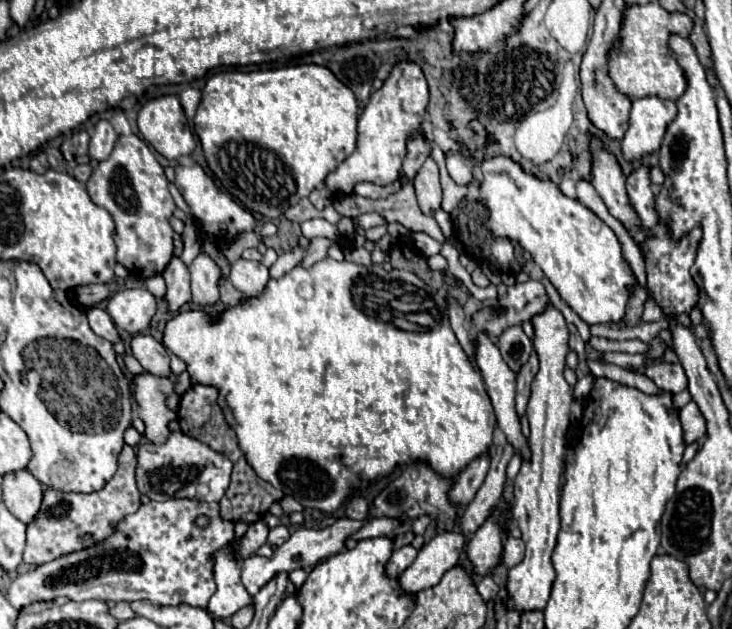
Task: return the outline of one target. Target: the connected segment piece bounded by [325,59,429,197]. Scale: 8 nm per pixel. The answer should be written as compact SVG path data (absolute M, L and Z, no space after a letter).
M401 59L393 67L391 75L385 79L383 87L371 93L371 99L357 123L355 151L345 161L341 161L333 173L327 175L325 183L329 185L333 195L335 197L341 197L343 193L349 195L353 193L355 183L361 181L371 181L375 185L391 185L393 181L397 181L401 173L401 161L407 153L405 149L407 137L413 131L421 131L421 121L425 117L427 103L429 103L429 89L419 63L411 59Z

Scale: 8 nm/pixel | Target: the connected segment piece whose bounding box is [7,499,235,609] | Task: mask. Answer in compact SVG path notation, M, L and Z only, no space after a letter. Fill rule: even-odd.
M167 499L167 501L149 501L141 505L137 513L127 515L117 523L113 533L79 551L61 555L49 563L35 565L27 573L21 573L13 579L7 599L15 609L23 609L35 601L53 601L57 597L69 597L73 601L85 599L103 599L103 601L151 601L155 607L177 607L193 605L205 609L211 595L215 593L213 565L215 553L225 549L235 539L235 523L227 523L219 517L219 503L203 503L195 499ZM205 515L209 519L207 527L197 527L195 519Z

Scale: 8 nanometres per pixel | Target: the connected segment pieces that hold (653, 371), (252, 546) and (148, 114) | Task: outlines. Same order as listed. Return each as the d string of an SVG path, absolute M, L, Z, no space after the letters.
M651 363L651 365L643 365L633 369L639 375L649 377L659 389L669 391L669 393L681 393L687 389L687 377L683 367L679 367L679 363Z
M259 519L257 523L251 523L249 529L247 529L247 533L245 533L243 539L241 539L239 555L241 555L243 559L253 557L253 555L257 553L257 549L267 543L267 533L269 533L269 529L267 529L267 525L265 525L263 519Z
M177 95L151 99L137 117L141 135L159 151L165 159L175 161L183 155L191 155L195 139Z

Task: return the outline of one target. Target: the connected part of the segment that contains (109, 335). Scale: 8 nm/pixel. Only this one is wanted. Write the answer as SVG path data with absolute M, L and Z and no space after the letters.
M91 307L91 309L87 311L87 319L89 319L91 329L93 329L99 337L103 337L103 339L107 339L107 341L111 341L111 343L123 341L121 335L119 335L119 331L117 331L117 327L115 327L115 323L113 323L113 319L111 319L109 313L103 311L101 307Z

